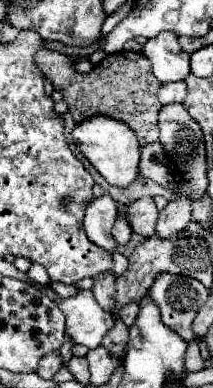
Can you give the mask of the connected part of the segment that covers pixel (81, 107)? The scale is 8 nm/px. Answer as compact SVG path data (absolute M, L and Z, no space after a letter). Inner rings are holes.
M39 51L35 61L41 67L43 75L53 81L55 89L63 93L63 99L69 103L69 113L73 115L75 123L81 123L95 115L105 115L129 125L141 145L157 141L157 115L161 109L161 103L157 101L157 89L161 87L161 83L157 81L157 77L153 77L149 59L143 53L119 51L107 55L89 73L75 71L73 61L59 51Z

